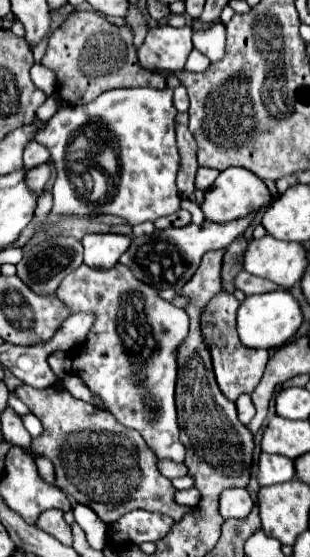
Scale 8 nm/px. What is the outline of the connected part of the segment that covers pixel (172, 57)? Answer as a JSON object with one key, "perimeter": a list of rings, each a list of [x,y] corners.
{"perimeter":[[[157,25],[149,29],[141,49],[139,49],[139,63],[141,67],[153,69],[173,69],[183,71],[185,61],[193,49],[191,43],[193,29],[185,27],[171,27],[171,25]]]}

